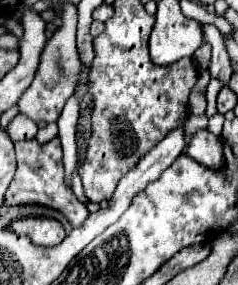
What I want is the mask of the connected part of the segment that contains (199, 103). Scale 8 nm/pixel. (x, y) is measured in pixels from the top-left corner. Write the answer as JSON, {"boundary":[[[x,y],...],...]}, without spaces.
{"boundary":[[[203,70],[199,74],[199,80],[197,84],[193,86],[191,90],[191,96],[189,96],[189,114],[195,114],[195,116],[205,116],[205,108],[207,108],[207,100],[205,100],[205,90],[207,90],[207,84],[209,84],[211,76],[209,76],[209,70]]]}

